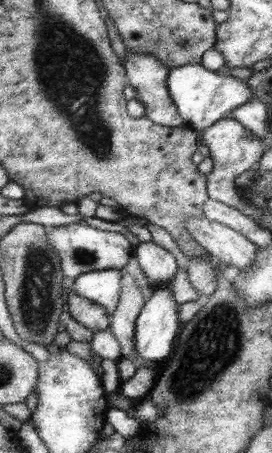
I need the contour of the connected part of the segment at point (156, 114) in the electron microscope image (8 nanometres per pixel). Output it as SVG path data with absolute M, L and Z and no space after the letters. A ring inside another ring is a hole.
M126 50L123 59L123 66L127 72L127 80L130 81L128 85L131 86L135 92L134 98L143 104L143 118L154 121L156 125L162 127L175 128L184 126L185 122L182 120L182 117L179 116L174 101L171 100L167 89L170 68L163 65L163 62L159 61L155 56L151 56L150 53L128 52L128 50Z

